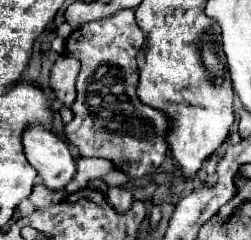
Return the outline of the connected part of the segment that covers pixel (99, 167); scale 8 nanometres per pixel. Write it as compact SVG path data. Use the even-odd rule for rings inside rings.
M80 157L76 162L76 174L72 178L70 186L66 186L66 192L72 194L76 190L82 190L88 186L88 180L100 178L112 170L114 170L114 166L110 160Z

